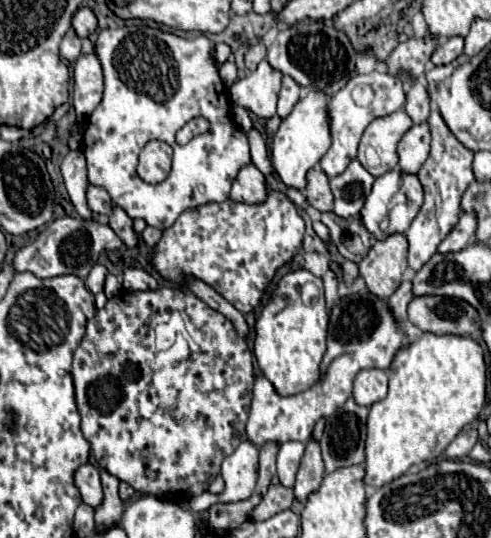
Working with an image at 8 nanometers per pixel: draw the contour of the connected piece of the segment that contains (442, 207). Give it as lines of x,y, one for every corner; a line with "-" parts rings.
435,107
431,109
427,123
431,127
431,137
433,137
431,153
417,173
417,177
425,189
425,203
423,203
419,215
413,219
409,231
405,233
405,237
409,237
409,267
413,271
419,271
429,261
429,257
437,253
439,243
457,225
461,195
467,189
467,185
475,179
473,165
471,165
473,151
463,147
463,143
459,143
459,139
455,139
455,135
449,131
449,127
445,125
443,117
439,115
439,111

